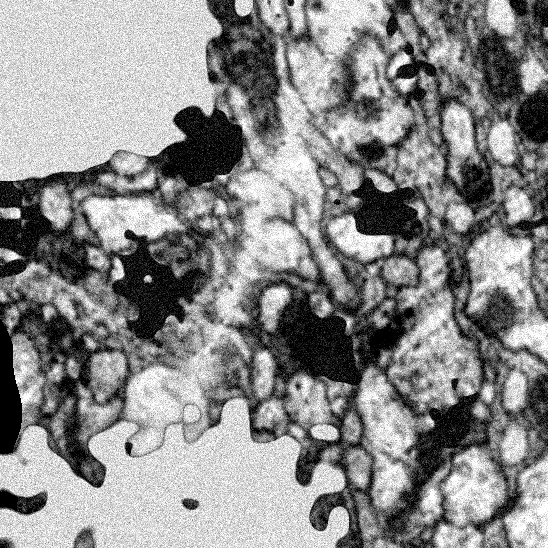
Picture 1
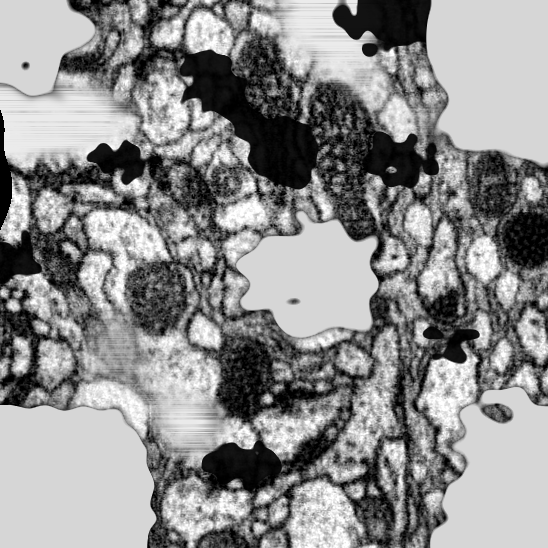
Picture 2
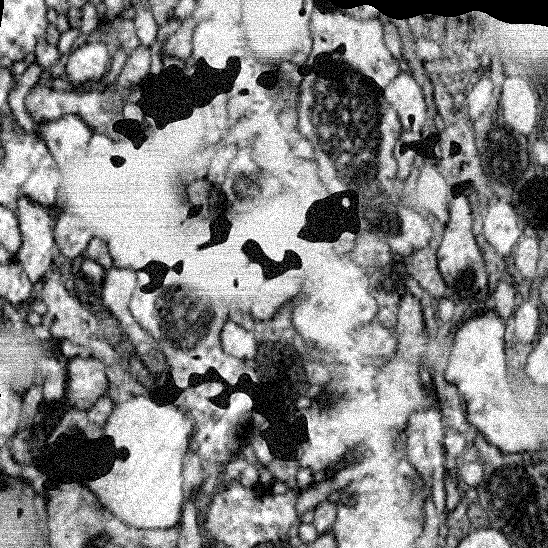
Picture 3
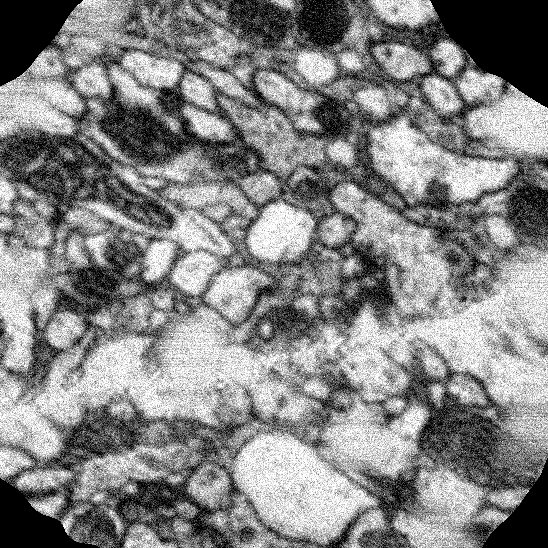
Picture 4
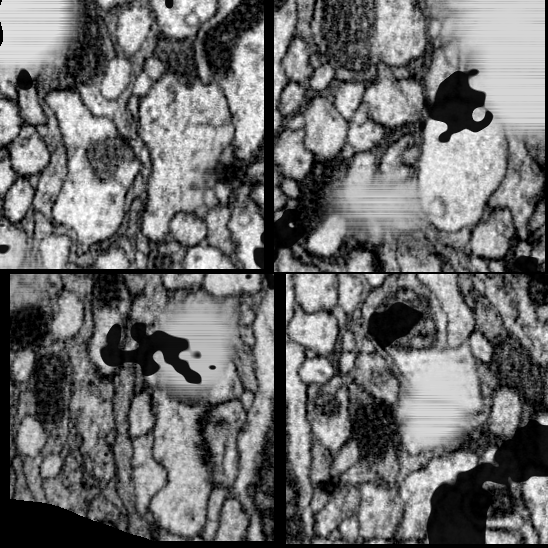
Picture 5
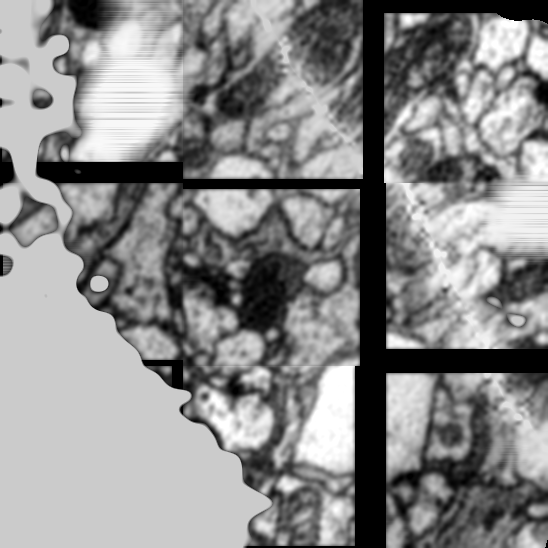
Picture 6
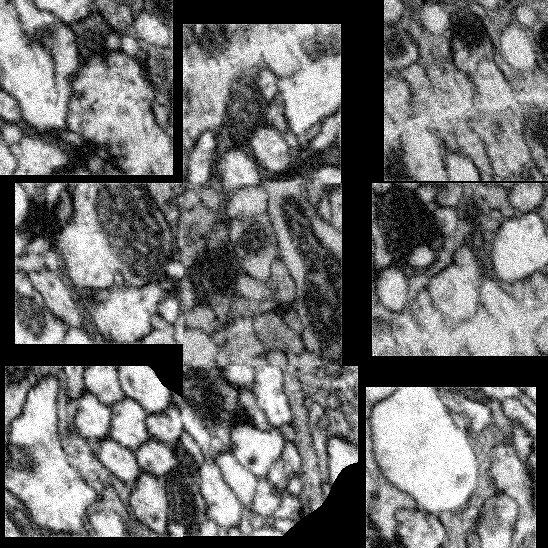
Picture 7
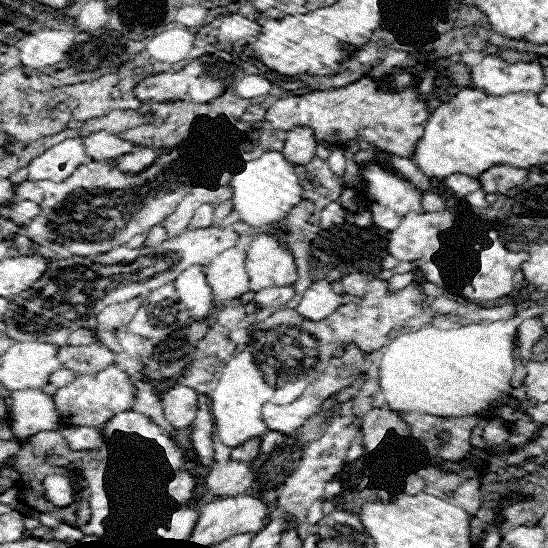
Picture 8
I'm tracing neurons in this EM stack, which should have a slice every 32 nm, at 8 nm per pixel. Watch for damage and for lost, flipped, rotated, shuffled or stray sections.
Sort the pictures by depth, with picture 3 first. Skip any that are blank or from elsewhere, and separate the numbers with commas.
3, 2, 6, 8, 4, 7, 1, 5

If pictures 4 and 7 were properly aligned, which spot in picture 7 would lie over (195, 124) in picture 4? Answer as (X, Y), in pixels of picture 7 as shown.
(428, 172)

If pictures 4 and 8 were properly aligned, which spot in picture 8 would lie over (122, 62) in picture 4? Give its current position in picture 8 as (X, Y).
(30, 178)

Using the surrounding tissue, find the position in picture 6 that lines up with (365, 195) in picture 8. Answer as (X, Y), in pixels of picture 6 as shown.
(211, 295)

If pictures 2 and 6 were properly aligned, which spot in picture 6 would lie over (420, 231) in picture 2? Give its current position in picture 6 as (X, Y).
(190, 66)

